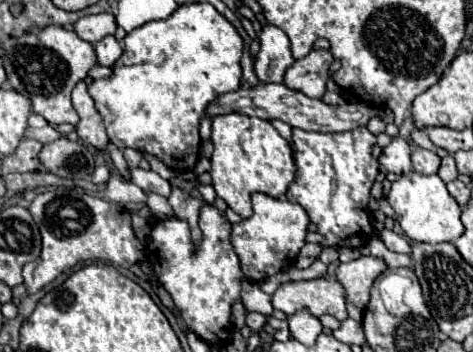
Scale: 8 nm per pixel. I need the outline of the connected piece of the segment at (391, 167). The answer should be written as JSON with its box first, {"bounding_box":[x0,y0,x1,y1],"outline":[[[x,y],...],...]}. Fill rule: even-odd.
{"bounding_box":[378,137,412,175],"outline":[[[394,137],[388,147],[382,149],[382,155],[378,157],[384,171],[392,171],[398,175],[406,175],[412,171],[410,163],[410,143],[402,137]]]}

